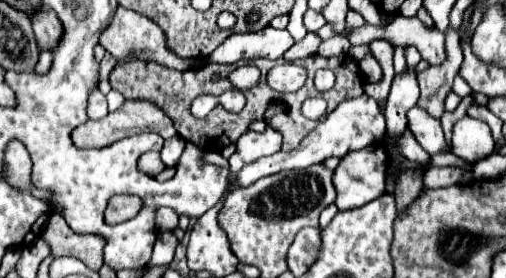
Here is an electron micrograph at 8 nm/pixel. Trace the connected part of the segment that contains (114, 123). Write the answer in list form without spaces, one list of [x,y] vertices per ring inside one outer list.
[[[126,101],[118,111],[108,113],[104,119],[100,121],[86,121],[84,125],[76,127],[72,131],[72,141],[76,147],[106,147],[112,145],[124,137],[130,135],[138,135],[144,131],[154,131],[158,133],[162,139],[170,139],[176,135],[176,129],[168,115],[164,115],[160,111],[160,107],[156,107],[154,103],[144,103],[144,101]]]

